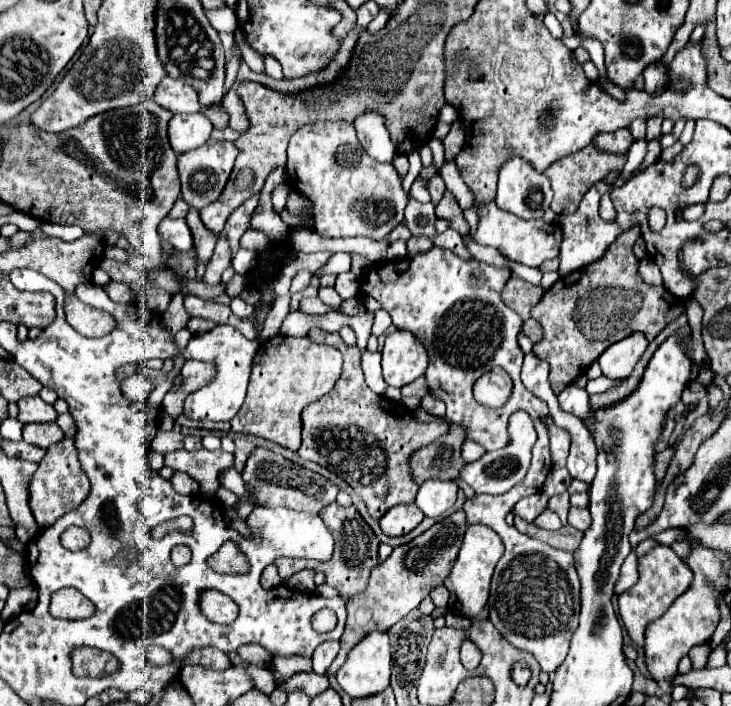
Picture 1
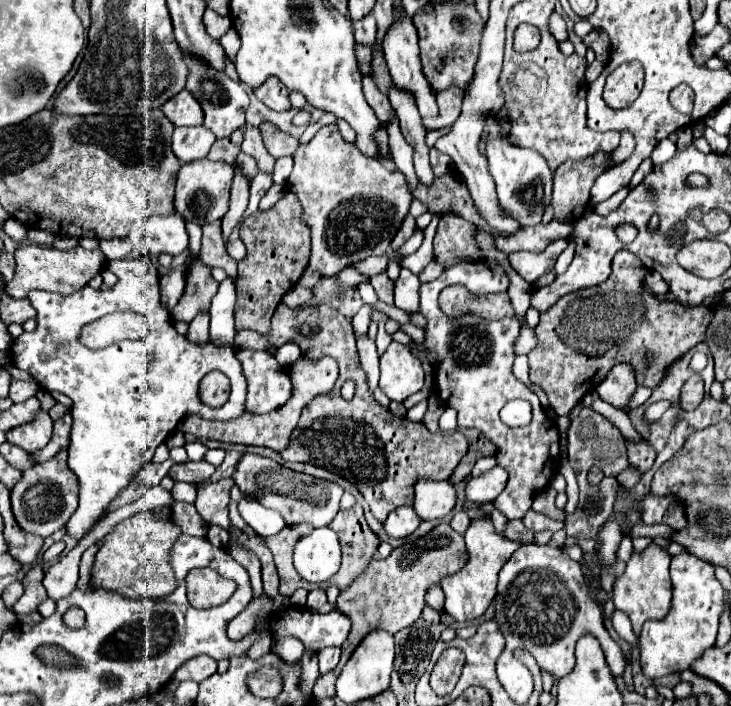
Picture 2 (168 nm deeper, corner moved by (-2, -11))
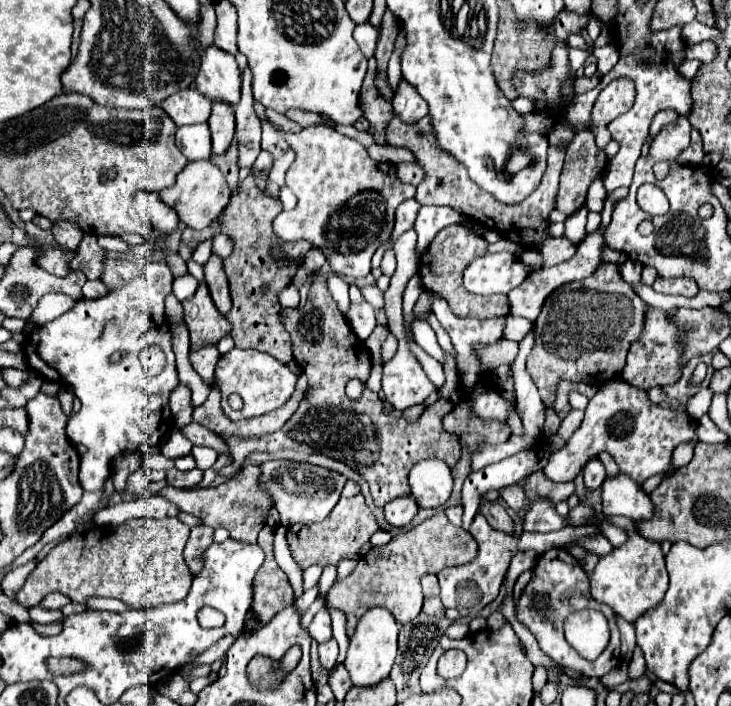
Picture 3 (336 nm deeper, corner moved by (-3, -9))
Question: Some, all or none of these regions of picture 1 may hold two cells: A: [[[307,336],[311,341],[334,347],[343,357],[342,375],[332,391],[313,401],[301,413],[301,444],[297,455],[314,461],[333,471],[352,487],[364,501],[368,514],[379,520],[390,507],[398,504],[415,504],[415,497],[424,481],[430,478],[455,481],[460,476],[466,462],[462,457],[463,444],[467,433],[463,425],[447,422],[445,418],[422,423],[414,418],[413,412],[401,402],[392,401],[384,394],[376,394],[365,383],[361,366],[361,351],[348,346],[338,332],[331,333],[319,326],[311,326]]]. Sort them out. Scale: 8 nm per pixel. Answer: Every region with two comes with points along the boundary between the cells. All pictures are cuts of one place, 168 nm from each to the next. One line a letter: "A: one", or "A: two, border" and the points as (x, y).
A: two, border (449, 422), (446, 435), (419, 448), (409, 458), (412, 477), (418, 485)

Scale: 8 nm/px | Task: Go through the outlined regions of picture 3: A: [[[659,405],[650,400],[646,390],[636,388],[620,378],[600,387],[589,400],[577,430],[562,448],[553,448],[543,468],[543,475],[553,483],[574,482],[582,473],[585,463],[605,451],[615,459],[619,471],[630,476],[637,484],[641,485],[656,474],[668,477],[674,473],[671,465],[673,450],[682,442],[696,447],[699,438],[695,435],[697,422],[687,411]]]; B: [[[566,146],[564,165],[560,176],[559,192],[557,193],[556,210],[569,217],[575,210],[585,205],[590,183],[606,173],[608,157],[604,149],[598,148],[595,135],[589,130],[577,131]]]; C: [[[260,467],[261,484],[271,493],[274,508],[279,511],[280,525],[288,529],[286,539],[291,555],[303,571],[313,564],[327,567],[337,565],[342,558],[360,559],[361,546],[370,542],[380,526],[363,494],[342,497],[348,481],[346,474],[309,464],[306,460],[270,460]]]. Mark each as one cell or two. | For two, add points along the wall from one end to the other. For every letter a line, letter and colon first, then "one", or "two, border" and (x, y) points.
A: one
B: one
C: two, border (341, 496), (322, 520), (304, 524), (294, 523), (288, 529)

